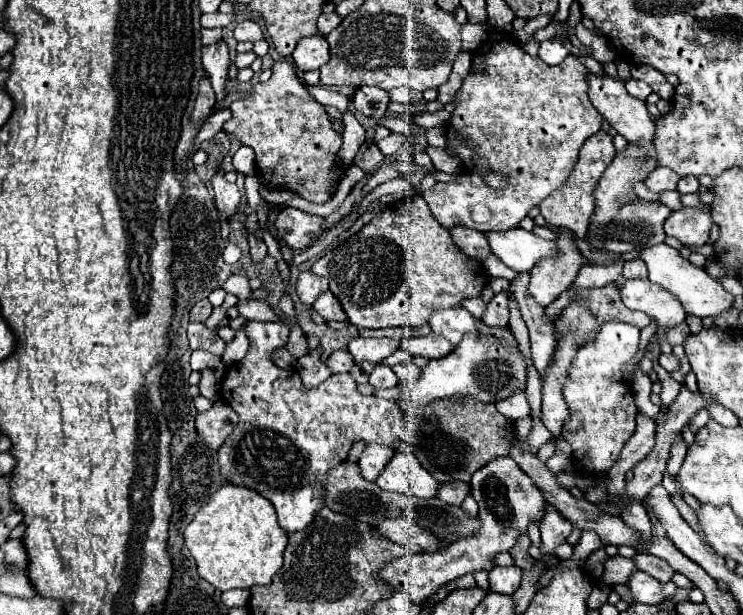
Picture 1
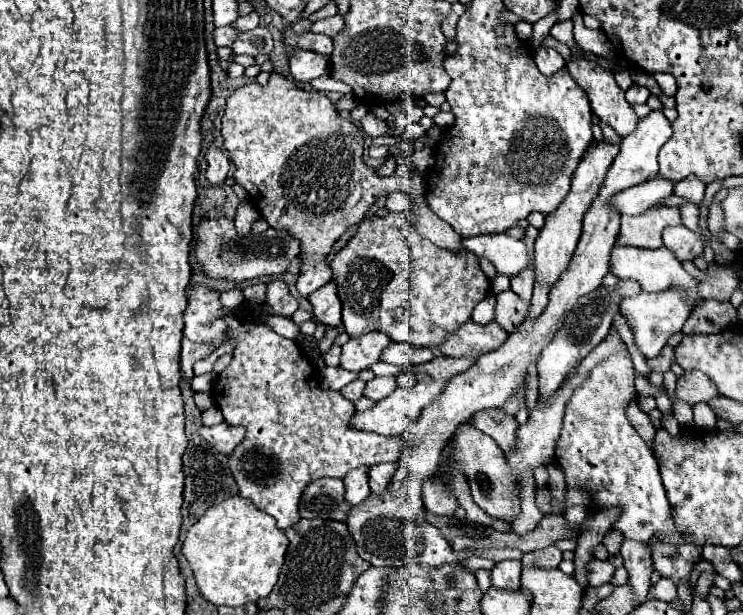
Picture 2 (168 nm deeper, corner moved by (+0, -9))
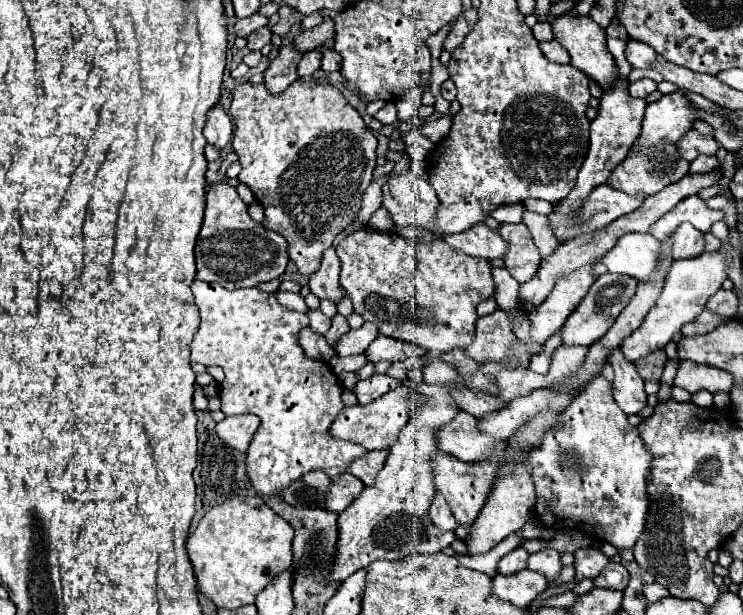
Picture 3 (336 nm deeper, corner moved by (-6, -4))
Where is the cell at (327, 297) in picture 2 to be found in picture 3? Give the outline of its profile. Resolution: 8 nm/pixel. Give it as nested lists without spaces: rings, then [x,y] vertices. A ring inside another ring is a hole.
[[[334,247],[324,251],[322,265],[310,277],[308,285],[310,285],[310,291],[318,299],[328,299],[332,303],[338,303],[338,301],[342,301],[346,297],[346,291],[340,285],[340,259],[338,259]]]

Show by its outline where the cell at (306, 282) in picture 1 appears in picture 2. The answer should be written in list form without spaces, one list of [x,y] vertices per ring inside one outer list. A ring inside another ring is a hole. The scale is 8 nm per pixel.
[[[272,72],[266,86],[258,82],[238,88],[226,102],[226,112],[222,116],[222,138],[224,148],[230,154],[230,160],[236,166],[234,180],[246,188],[250,202],[270,224],[270,228],[286,230],[290,236],[300,242],[300,272],[296,288],[302,296],[312,294],[320,286],[332,280],[332,270],[326,262],[326,256],[332,244],[354,224],[358,224],[366,210],[376,202],[380,194],[394,190],[404,190],[406,194],[424,194],[426,182],[416,180],[418,172],[408,172],[406,176],[380,178],[372,168],[362,160],[364,154],[364,134],[360,128],[342,118],[336,104],[320,92],[304,92],[292,80],[286,80],[282,74]]]

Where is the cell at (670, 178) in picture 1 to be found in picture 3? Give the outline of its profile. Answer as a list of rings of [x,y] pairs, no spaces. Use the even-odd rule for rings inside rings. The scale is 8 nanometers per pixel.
[[[600,185],[594,193],[584,199],[584,209],[576,213],[576,217],[568,217],[568,221],[552,221],[552,229],[556,237],[576,237],[584,233],[592,233],[614,219],[632,213],[642,205],[642,195],[628,195],[612,185]]]

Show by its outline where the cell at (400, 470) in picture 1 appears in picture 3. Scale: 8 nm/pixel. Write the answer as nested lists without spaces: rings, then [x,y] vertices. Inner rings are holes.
[[[370,451],[364,457],[360,457],[358,461],[352,461],[348,471],[352,475],[356,475],[364,485],[372,485],[376,475],[384,467],[384,461],[388,459],[388,453],[390,451]]]

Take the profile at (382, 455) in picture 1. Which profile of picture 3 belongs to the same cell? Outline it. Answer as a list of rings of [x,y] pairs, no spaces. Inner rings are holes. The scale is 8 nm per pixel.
[[[344,473],[340,477],[332,479],[332,485],[328,489],[328,497],[326,497],[326,509],[330,511],[344,511],[364,489],[362,481],[358,477],[354,477],[352,473]]]

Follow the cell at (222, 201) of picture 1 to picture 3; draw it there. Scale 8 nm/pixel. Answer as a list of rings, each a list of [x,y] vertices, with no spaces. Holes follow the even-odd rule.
[[[220,103],[208,113],[208,121],[204,125],[204,137],[216,149],[224,149],[232,139],[232,121],[222,111]]]

